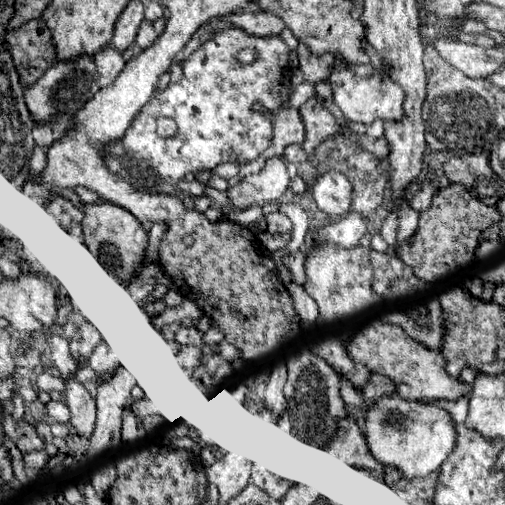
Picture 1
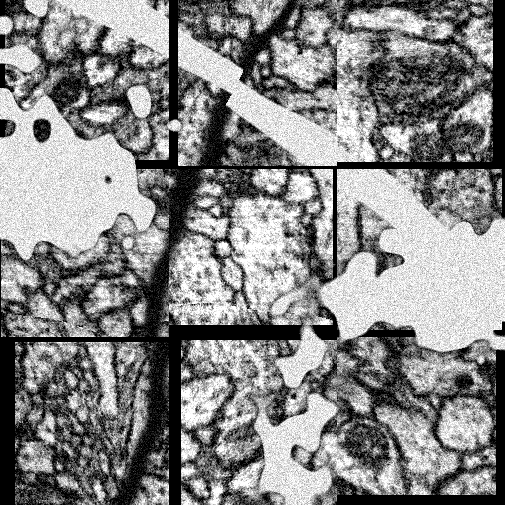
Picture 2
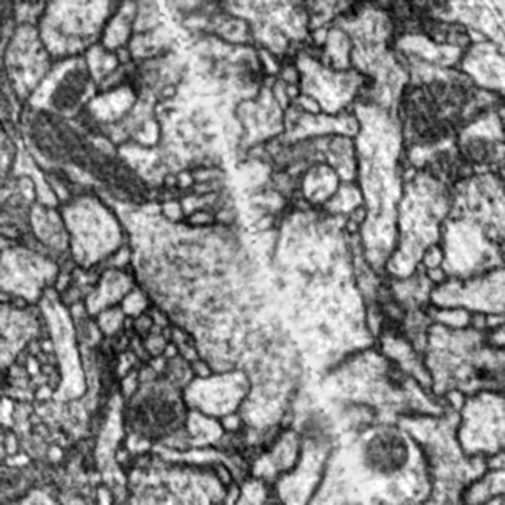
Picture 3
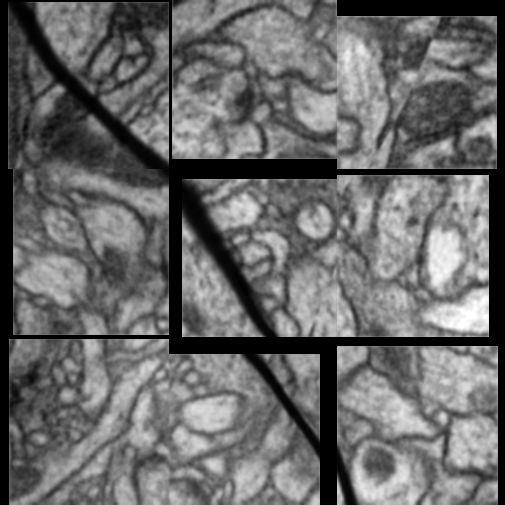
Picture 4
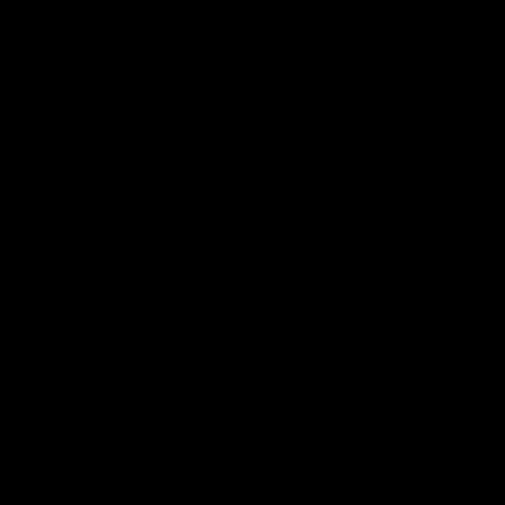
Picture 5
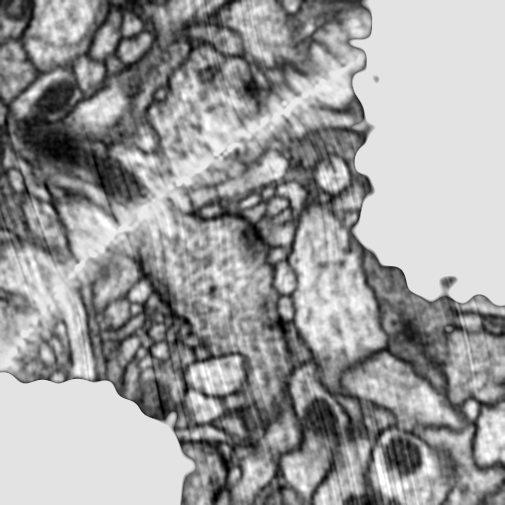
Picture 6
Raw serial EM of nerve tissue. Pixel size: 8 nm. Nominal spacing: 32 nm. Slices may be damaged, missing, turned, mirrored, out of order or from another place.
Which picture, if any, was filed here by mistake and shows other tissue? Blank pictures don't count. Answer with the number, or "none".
none

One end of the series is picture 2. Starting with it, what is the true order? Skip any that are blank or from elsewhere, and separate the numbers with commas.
2, 3, 6, 4, 1

